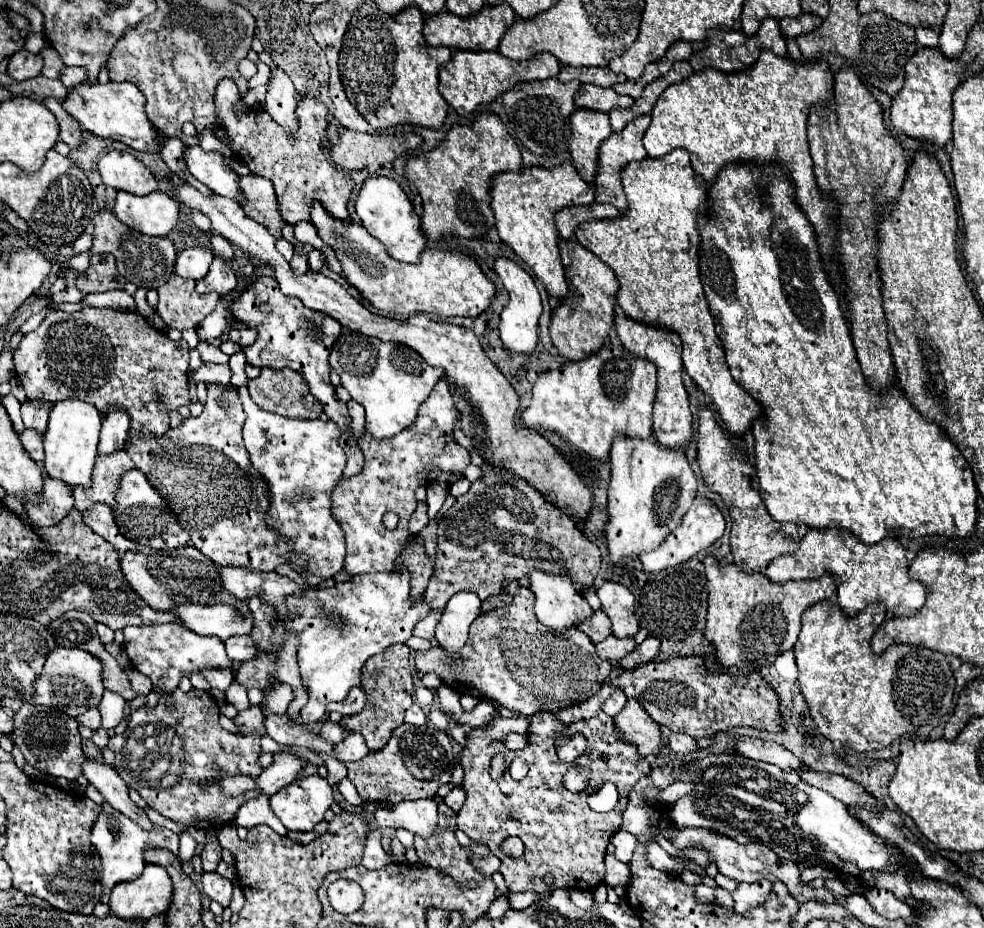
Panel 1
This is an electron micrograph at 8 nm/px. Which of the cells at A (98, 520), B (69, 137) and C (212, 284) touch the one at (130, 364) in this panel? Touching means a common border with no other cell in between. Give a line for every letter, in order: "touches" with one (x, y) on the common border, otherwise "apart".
A: apart
B: apart
C: apart

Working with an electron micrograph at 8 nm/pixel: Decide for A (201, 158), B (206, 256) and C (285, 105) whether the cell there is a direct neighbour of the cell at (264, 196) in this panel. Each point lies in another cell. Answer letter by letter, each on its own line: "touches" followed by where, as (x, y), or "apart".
A: touches (241, 190)
B: apart
C: apart

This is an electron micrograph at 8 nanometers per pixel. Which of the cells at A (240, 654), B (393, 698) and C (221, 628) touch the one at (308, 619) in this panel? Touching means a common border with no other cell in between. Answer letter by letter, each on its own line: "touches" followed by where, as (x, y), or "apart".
A: touches (256, 642)
B: touches (375, 655)
C: touches (252, 617)

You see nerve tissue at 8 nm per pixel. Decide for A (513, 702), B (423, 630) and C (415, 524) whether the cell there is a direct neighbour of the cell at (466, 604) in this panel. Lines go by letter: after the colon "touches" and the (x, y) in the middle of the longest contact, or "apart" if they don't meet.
A: touches (467, 637)
B: touches (436, 626)
C: apart

